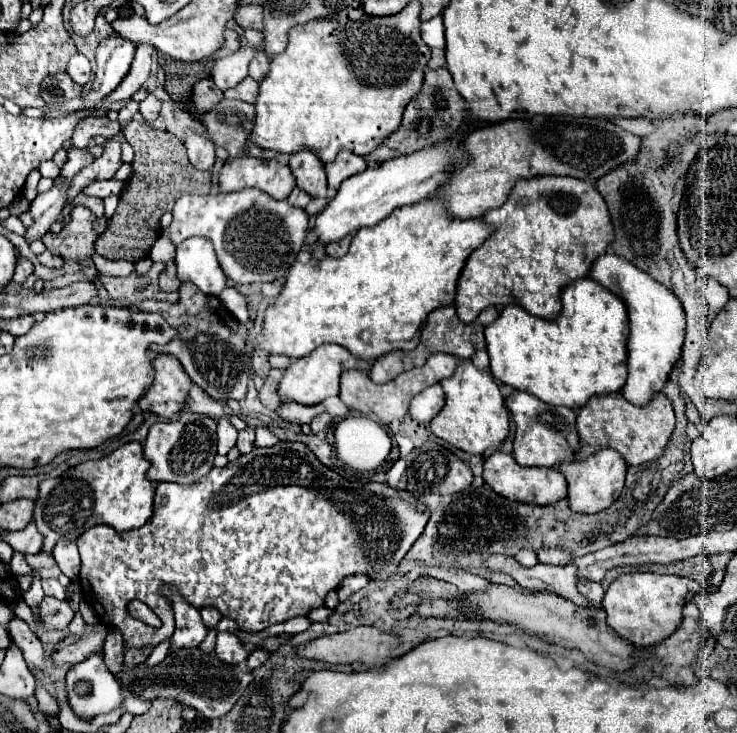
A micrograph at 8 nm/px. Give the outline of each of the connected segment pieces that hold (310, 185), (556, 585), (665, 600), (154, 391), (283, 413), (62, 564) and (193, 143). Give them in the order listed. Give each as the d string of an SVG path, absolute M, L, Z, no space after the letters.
M297 152L289 158L289 168L297 180L297 186L305 190L311 198L325 198L327 196L327 178L321 160L309 152Z
M491 556L487 560L489 568L501 570L509 574L519 586L529 588L533 592L545 590L551 594L557 594L565 600L571 600L577 606L591 606L591 602L579 594L577 590L577 568L567 564L567 566L547 566L547 564L537 564L533 568L523 568L515 558L509 556Z
M653 572L621 574L613 580L603 596L603 610L607 612L607 624L625 640L635 646L651 646L667 638L681 624L681 610L687 592L705 592L703 586L683 576L661 576Z
M157 354L153 360L155 378L143 398L139 398L137 406L147 412L155 412L161 418L171 418L181 410L191 378L185 374L183 366L171 354Z
M283 402L281 408L277 410L277 416L285 422L291 424L309 424L317 414L323 412L323 406L303 406L303 404L295 404L295 402Z
M61 538L53 548L53 558L65 576L69 576L71 580L75 580L79 576L81 562L79 562L79 552L77 552L75 542Z
M185 130L185 148L189 154L189 162L199 170L209 170L215 162L215 146L203 134Z

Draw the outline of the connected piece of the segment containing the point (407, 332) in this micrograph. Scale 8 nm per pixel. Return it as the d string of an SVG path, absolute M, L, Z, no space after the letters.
M435 200L401 206L373 228L361 228L353 236L345 256L327 256L323 260L311 258L307 264L295 262L287 270L281 294L265 310L263 328L255 348L265 350L269 356L283 354L289 358L303 358L317 346L333 342L361 360L375 360L393 350L413 350L419 344L419 332L427 316L441 306L453 304L457 278L465 260L491 234L491 228L481 220L447 218L441 208L443 206Z

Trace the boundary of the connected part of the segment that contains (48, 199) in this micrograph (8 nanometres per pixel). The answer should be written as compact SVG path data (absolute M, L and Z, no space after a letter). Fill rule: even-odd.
M53 186L49 192L39 194L31 204L31 214L35 218L35 224L27 228L27 242L41 238L49 232L49 226L57 220L63 204L65 204L65 190L67 186Z

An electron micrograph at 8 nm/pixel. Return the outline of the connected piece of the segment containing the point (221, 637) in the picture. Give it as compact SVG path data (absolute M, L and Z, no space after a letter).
M221 632L216 637L215 654L227 664L239 664L247 658L249 648L245 648L231 632Z

